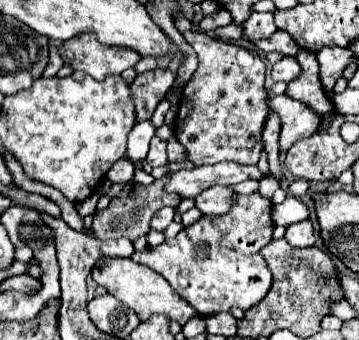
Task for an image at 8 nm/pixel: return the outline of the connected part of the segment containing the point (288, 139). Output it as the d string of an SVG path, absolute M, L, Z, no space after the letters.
M285 95L269 97L267 105L281 117L281 137L279 137L281 155L285 155L287 149L295 145L295 141L311 137L321 125L321 119L315 111Z

